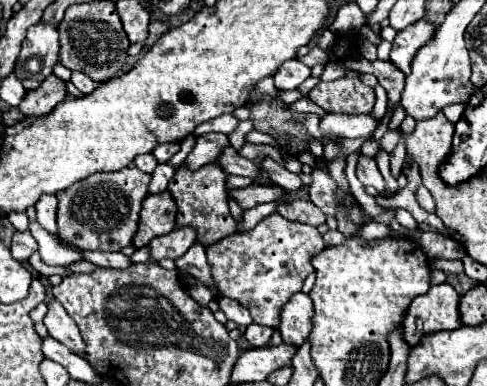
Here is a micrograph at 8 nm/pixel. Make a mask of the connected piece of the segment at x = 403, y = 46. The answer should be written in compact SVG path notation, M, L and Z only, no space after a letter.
M419 20L411 24L411 28L405 28L397 32L393 40L393 50L391 50L391 62L405 74L411 74L411 60L415 58L417 50L423 48L429 42L433 28L425 20Z

